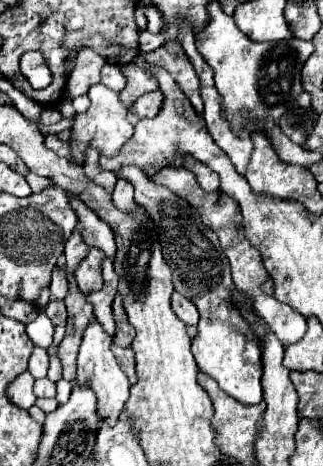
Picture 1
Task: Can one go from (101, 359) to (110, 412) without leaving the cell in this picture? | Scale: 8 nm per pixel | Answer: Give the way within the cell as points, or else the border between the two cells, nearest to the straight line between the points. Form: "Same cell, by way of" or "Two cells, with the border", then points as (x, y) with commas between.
Same cell, by way of (108, 386)

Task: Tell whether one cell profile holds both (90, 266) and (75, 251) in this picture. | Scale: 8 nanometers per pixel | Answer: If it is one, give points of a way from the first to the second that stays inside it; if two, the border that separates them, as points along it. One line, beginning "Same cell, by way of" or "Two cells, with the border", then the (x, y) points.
Two cells, with the border (76, 284), (74, 278), (74, 270), (77, 268), (77, 265), (88, 255), (90, 248)

